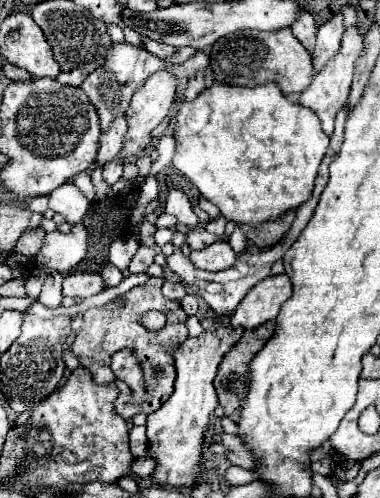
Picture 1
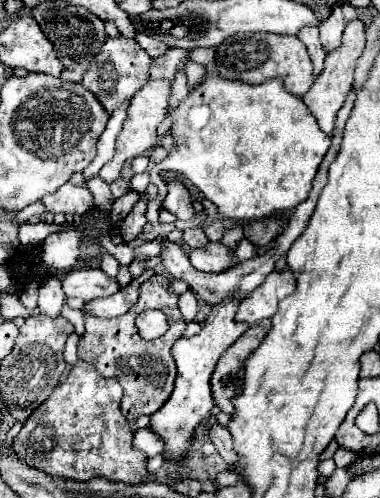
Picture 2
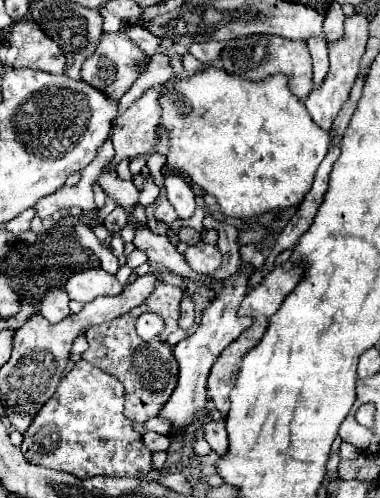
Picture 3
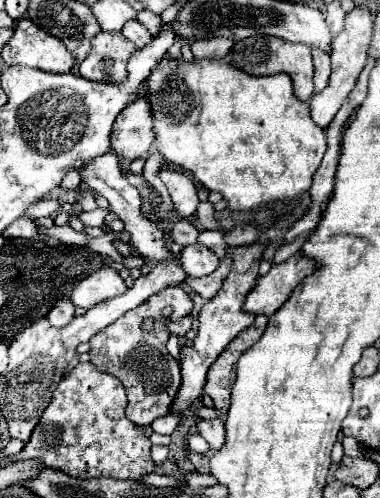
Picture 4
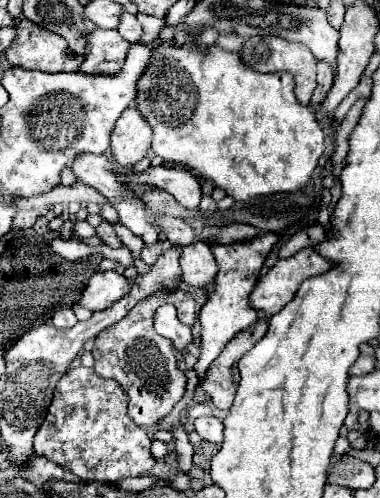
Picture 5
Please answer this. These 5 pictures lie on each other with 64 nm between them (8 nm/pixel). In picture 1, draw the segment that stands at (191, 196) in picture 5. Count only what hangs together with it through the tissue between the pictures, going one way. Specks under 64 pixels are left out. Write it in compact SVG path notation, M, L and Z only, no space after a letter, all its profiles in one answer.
M170 188L170 190L168 190L164 210L166 210L168 214L176 216L178 222L184 224L186 228L196 228L196 226L198 226L198 216L194 214L188 196L186 196L182 190L178 190L178 188Z

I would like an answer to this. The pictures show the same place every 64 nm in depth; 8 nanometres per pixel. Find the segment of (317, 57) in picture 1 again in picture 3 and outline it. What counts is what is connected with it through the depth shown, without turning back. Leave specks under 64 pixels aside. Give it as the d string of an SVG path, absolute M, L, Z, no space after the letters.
M332 2L330 8L326 10L326 18L324 18L324 32L326 32L326 42L336 42L342 32L344 32L344 12L340 8L340 4Z

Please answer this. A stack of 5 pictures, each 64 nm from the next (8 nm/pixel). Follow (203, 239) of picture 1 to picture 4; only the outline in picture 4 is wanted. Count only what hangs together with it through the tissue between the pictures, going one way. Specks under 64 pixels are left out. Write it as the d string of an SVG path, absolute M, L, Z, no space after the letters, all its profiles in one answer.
M178 220L170 226L170 238L174 242L178 242L180 246L188 246L188 244L196 244L198 240L198 230L192 226L192 222L188 220Z

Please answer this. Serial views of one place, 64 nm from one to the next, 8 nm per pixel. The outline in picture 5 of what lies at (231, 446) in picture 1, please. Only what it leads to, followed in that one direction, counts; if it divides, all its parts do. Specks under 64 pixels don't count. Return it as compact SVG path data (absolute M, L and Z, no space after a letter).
M202 416L194 420L194 430L208 442L220 444L222 442L222 422L214 416Z

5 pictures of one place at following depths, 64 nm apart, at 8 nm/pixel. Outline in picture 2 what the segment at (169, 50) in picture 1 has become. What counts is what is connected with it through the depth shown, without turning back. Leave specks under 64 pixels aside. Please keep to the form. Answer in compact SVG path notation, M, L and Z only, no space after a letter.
M138 32L136 36L134 36L134 40L140 44L140 48L144 48L152 58L156 58L156 56L160 56L160 54L164 54L166 50L168 50L168 46L164 44L164 42L160 42L160 40L156 40L156 38L152 38L152 36L148 36L148 34L142 34L142 32Z

